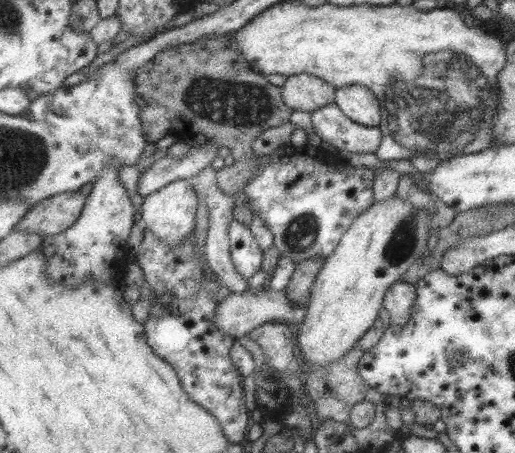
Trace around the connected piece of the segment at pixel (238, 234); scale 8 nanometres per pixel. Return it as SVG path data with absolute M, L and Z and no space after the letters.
M232 219L228 228L230 260L243 278L253 276L261 269L262 251L248 225Z

